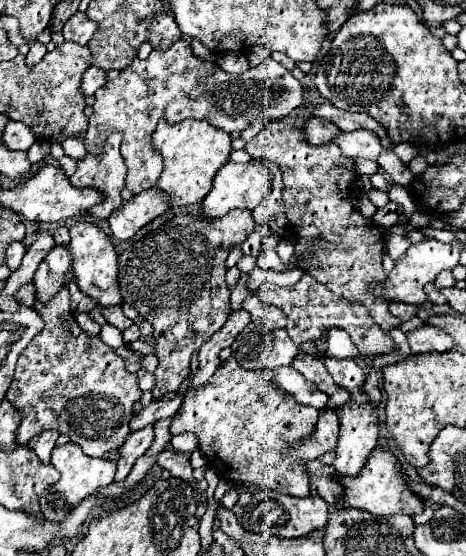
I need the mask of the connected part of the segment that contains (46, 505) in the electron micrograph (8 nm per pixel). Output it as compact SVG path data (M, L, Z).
M76 443L58 445L52 451L52 465L60 471L60 479L52 485L52 491L48 491L48 499L40 499L40 511L46 519L60 521L72 507L76 507L84 497L94 493L100 487L106 487L114 481L116 475L116 463L110 459L94 459L82 453L82 449Z

